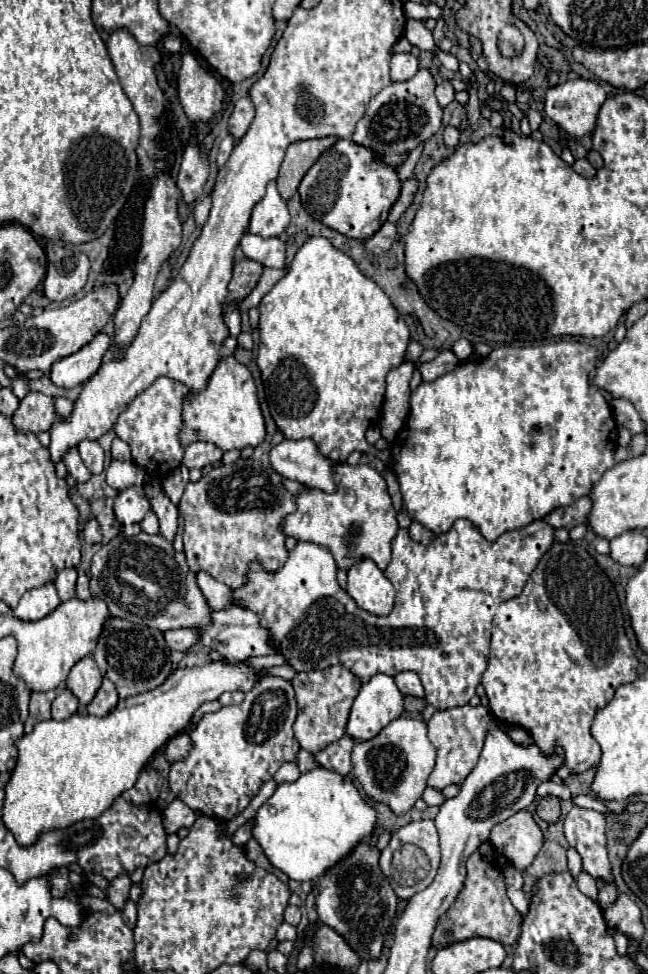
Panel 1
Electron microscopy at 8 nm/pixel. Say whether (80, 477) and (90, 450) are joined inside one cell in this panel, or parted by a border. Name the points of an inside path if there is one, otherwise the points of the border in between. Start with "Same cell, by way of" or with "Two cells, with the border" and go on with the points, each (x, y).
Two cells, with the border (78, 447), (79, 455), (81, 456), (81, 459), (83, 460), (85, 467), (87, 467), (87, 469), (91, 471), (92, 475)

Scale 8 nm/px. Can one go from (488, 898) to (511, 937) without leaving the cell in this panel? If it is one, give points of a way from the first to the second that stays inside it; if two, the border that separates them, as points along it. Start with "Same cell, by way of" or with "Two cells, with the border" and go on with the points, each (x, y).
Same cell, by way of (492, 916), (514, 931)

